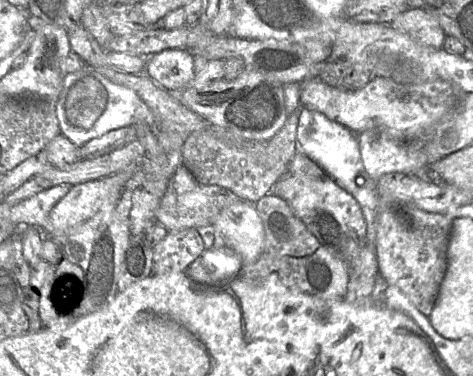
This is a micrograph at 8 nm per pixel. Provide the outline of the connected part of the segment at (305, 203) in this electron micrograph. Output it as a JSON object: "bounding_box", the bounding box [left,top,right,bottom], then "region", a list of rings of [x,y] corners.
{"bounding_box":[270,152,368,264],"region":[[[295,152],[287,171],[270,193],[285,200],[318,241],[348,264],[368,243],[366,221],[359,203],[304,153]]]}

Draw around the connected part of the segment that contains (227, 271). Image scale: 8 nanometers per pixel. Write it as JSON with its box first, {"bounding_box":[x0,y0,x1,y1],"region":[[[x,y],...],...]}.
{"bounding_box":[186,248,242,284],"region":[[[228,248],[206,249],[186,269],[186,274],[195,282],[218,284],[239,275],[242,263]]]}

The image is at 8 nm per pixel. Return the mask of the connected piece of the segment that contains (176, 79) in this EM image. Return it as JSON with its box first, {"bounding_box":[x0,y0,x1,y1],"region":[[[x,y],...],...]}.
{"bounding_box":[145,49,194,92],"region":[[[165,49],[148,57],[145,73],[160,87],[176,92],[193,80],[194,57],[185,49]]]}

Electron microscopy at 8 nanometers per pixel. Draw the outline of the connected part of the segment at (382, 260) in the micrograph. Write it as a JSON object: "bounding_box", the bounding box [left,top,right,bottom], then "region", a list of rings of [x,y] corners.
{"bounding_box":[376,196,453,316],"region":[[[379,196],[376,217],[376,256],[380,275],[397,286],[412,304],[429,316],[447,268],[447,249],[453,218],[431,213],[416,206]]]}

